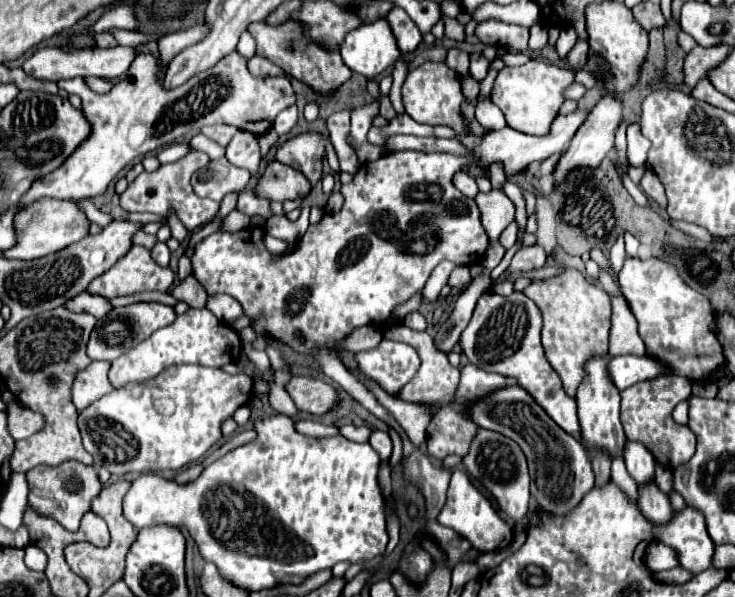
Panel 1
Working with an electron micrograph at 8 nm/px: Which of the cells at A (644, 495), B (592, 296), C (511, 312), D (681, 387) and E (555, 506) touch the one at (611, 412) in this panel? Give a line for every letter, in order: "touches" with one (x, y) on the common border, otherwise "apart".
A: apart
B: touches (584, 370)
C: touches (577, 417)
D: touches (620, 417)
E: touches (584, 445)

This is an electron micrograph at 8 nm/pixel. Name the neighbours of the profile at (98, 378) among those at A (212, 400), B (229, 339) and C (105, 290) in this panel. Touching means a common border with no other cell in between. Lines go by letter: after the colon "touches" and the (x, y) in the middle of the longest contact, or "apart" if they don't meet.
A: touches (97, 400)
B: touches (108, 376)
C: apart

